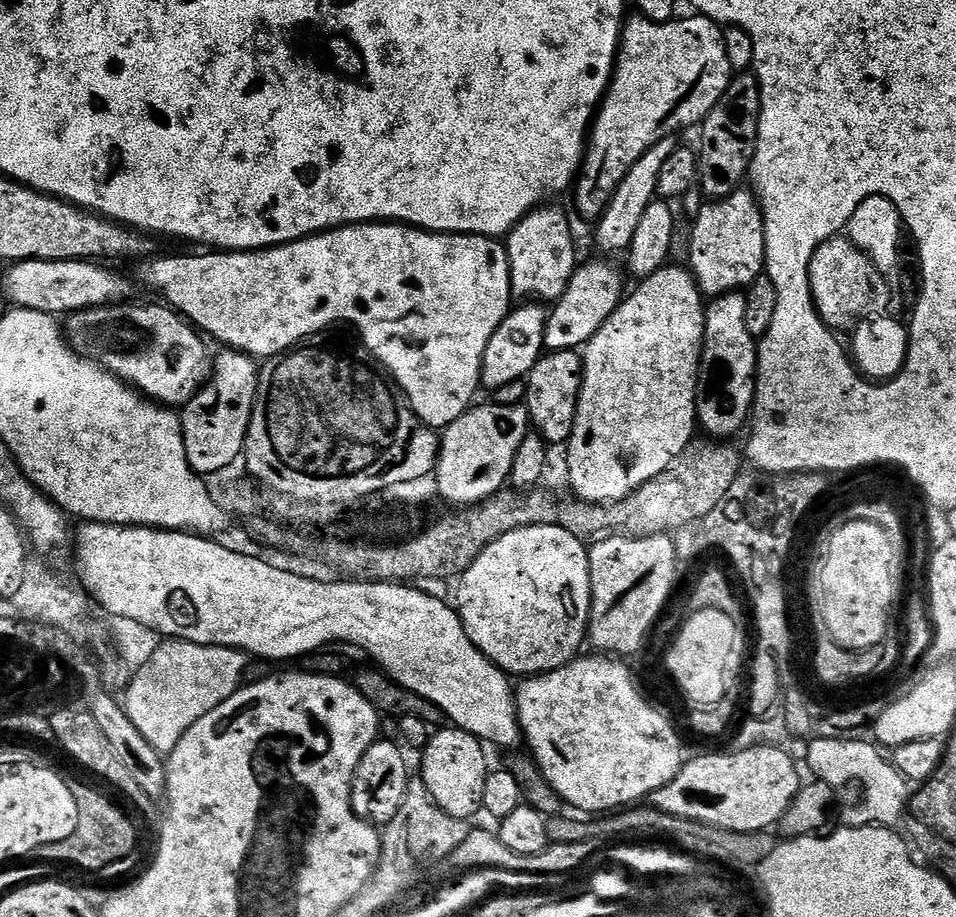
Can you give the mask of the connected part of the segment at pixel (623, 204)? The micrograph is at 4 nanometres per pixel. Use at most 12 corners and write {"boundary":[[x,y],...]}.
{"boundary":[[677,137],[650,146],[630,166],[598,217],[596,244],[623,253]]}

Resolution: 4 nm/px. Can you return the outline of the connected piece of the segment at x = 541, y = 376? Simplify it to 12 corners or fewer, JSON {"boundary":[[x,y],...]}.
{"boundary":[[579,351],[548,352],[526,377],[528,419],[567,445],[584,377]]}

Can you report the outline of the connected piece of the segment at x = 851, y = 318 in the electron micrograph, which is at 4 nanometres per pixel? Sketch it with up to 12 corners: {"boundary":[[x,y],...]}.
{"boundary":[[844,234],[803,278],[820,328],[894,315],[889,277]]}

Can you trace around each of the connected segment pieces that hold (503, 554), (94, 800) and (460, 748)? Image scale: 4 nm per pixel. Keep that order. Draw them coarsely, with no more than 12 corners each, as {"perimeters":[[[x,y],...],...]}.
{"perimeters":[[[515,528],[459,577],[470,642],[509,677],[586,644],[588,548]],[[80,780],[70,838],[42,846],[39,859],[100,872],[136,848],[131,818]],[[431,733],[419,779],[450,818],[481,815],[490,771],[474,734]]]}

